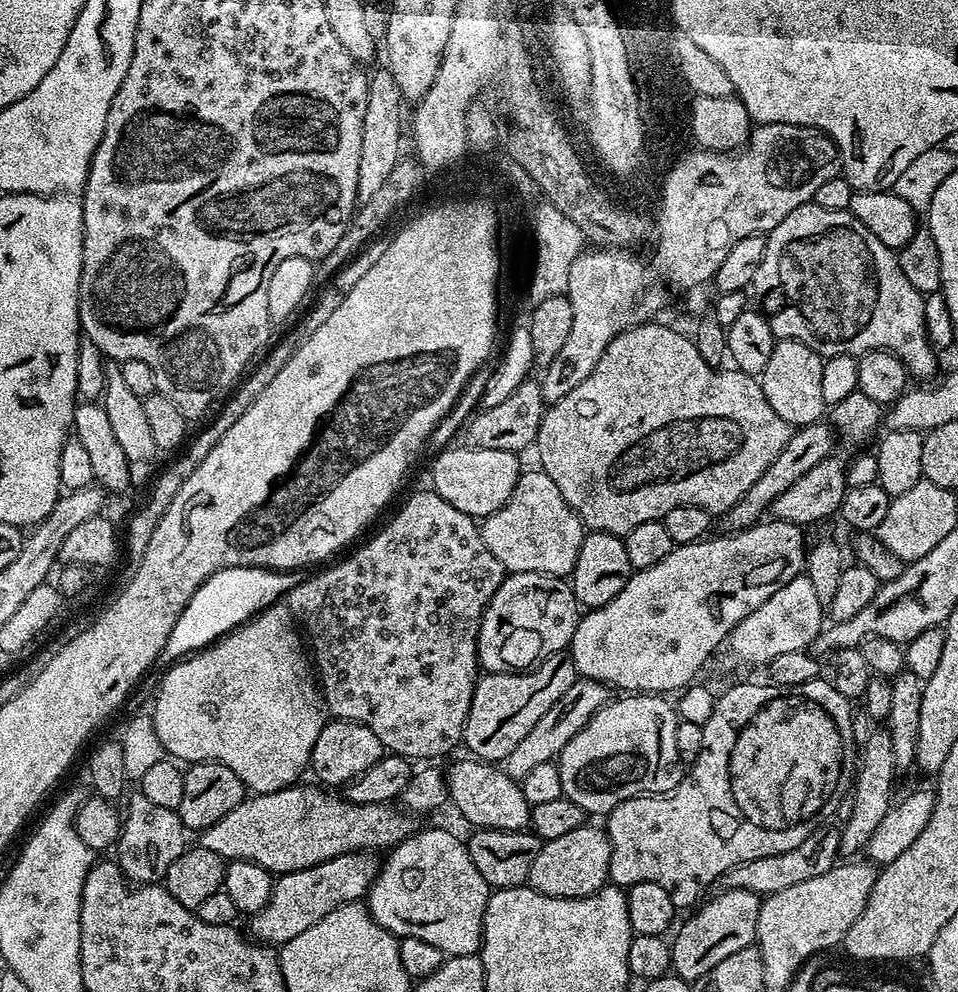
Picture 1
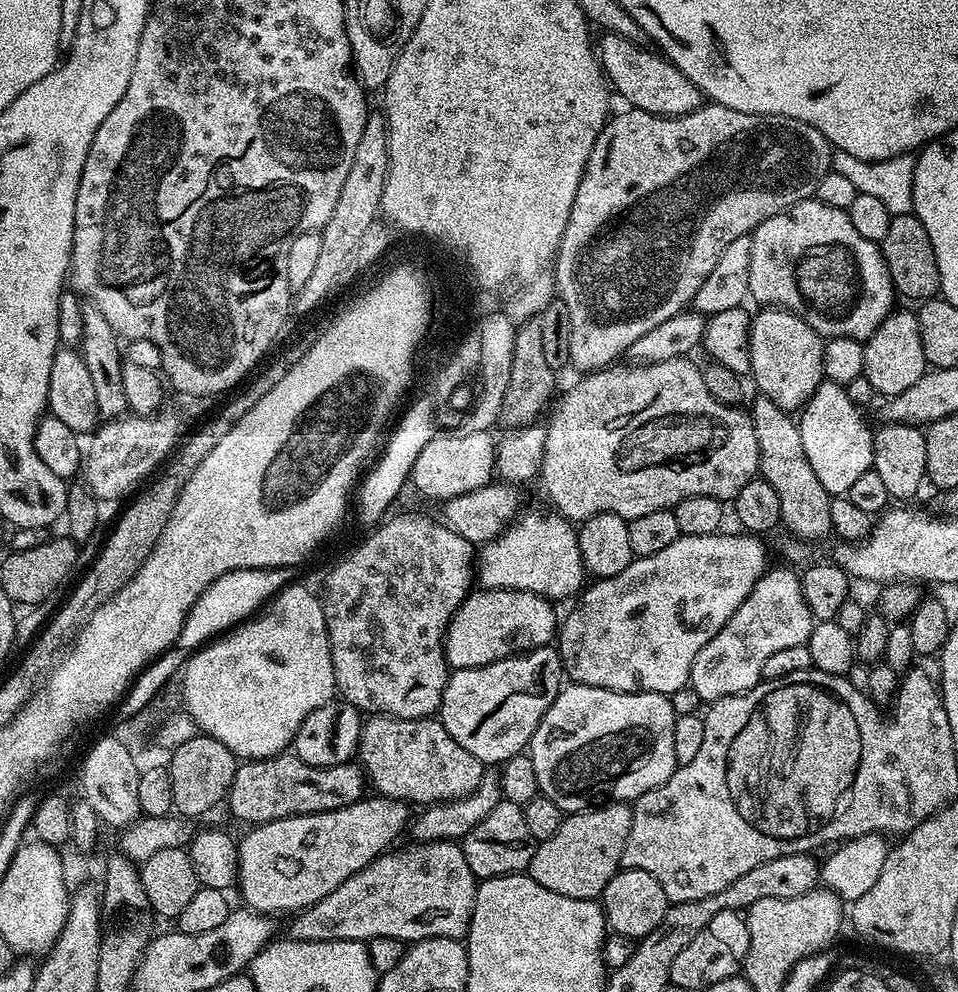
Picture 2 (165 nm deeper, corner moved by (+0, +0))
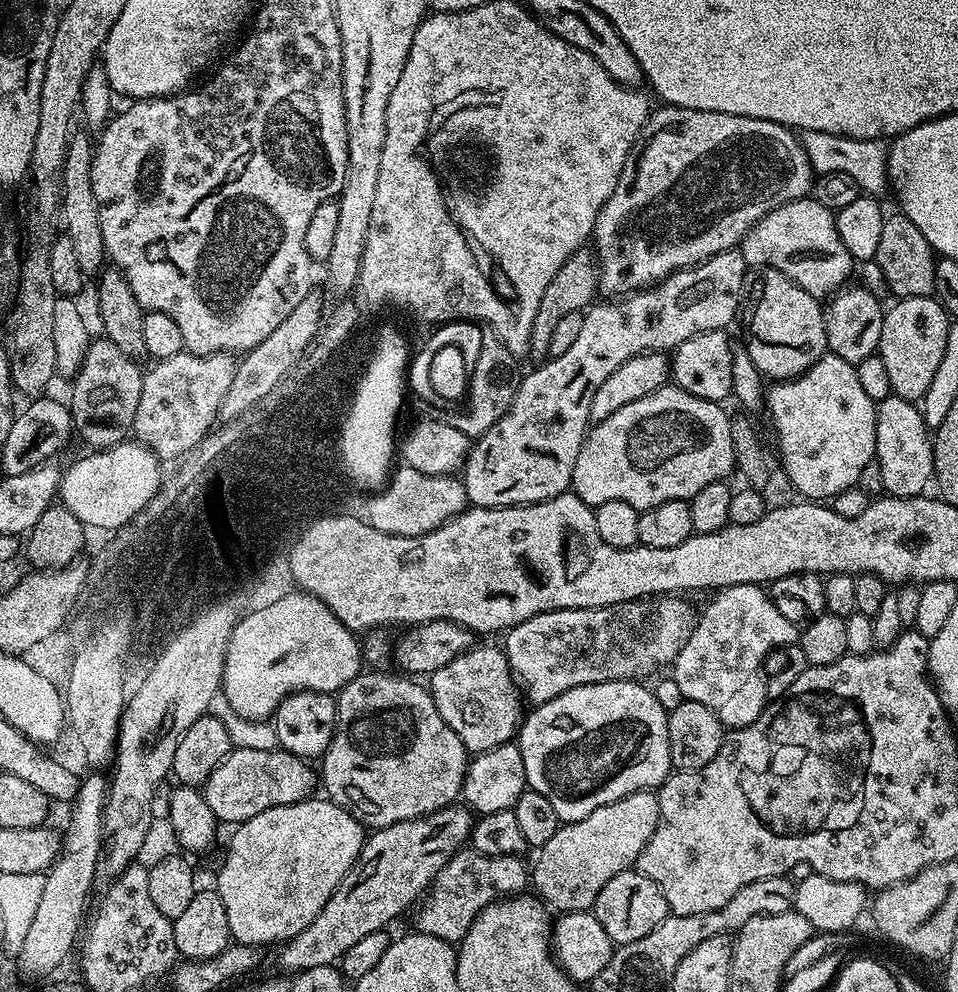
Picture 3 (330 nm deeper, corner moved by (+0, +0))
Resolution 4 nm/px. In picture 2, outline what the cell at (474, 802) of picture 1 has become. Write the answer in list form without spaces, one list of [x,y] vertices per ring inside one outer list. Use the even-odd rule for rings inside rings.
[[[372,714],[360,730],[358,760],[369,785],[391,800],[430,805],[457,800],[479,786],[486,768],[474,754],[454,742],[446,726],[436,718],[411,720],[387,714]]]

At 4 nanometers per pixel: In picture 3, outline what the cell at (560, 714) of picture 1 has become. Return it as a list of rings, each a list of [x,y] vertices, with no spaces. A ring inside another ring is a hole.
[[[449,806],[431,812],[428,816],[419,816],[417,820],[398,822],[394,826],[375,829],[365,839],[362,850],[342,882],[330,894],[330,902],[326,902],[321,912],[301,933],[287,941],[280,949],[280,960],[289,968],[289,973],[295,974],[302,970],[310,970],[310,966],[335,965],[354,942],[358,942],[366,934],[374,934],[387,929],[391,920],[396,920],[412,903],[415,905],[427,893],[432,879],[446,866],[446,862],[461,851],[469,843],[472,835],[474,816],[467,807]]]

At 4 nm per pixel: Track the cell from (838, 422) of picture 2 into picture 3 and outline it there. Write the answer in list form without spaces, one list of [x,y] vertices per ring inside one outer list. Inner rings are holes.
[[[826,354],[814,366],[791,380],[773,383],[766,392],[766,409],[772,415],[776,448],[788,480],[812,502],[828,502],[843,491],[857,487],[866,462],[876,459],[876,405],[858,383],[856,366],[842,358]]]

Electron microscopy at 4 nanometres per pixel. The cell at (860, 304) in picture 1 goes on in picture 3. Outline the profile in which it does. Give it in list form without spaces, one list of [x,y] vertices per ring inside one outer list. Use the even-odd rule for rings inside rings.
[[[791,200],[766,214],[744,235],[744,260],[753,269],[773,268],[824,302],[849,283],[854,261],[836,229],[836,217],[822,202]]]

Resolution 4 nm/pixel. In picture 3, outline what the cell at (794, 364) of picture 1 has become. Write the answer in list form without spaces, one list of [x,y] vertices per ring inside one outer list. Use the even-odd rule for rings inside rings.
[[[761,268],[755,275],[746,288],[746,347],[754,366],[764,378],[772,382],[791,380],[814,366],[814,362],[821,360],[828,352],[824,308],[815,296],[802,290],[798,282],[786,278],[786,274],[778,270]]]

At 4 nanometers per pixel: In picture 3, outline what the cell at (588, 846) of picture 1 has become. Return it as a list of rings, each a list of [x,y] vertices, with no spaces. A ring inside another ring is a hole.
[[[655,791],[635,792],[626,798],[618,798],[618,802],[598,806],[594,814],[586,814],[586,818],[578,822],[561,823],[554,838],[550,838],[550,842],[546,842],[535,853],[536,865],[533,863],[530,868],[530,884],[533,889],[537,888],[535,891],[539,899],[553,909],[556,907],[560,914],[589,911],[596,903],[598,890],[602,890],[602,886],[606,886],[606,882],[610,882],[614,874],[629,871],[642,854],[646,842],[650,842],[660,817],[659,801],[659,795]]]

